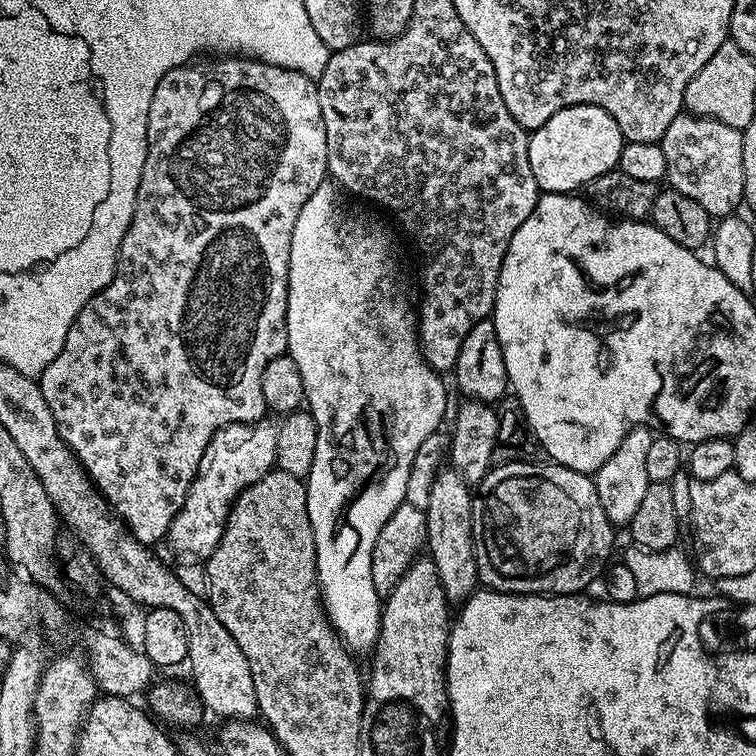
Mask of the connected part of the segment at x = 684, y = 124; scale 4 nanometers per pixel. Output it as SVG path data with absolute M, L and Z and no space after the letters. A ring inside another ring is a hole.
M681 114L666 126L666 134L658 141L662 154L666 154L671 191L694 198L698 206L708 211L709 217L723 218L733 215L741 207L744 194L744 171L742 170L742 146L744 134L741 129L726 126L709 116Z

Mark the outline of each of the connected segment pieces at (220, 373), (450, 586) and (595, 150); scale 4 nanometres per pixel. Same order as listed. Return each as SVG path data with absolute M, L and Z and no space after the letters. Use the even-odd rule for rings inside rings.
M228 54L225 56L228 57L225 60L218 61L217 64L196 64L197 62L183 64L167 72L162 78L162 82L158 82L158 86L154 90L154 98L150 102L150 114L148 115L146 166L142 170L142 178L138 186L136 209L132 215L130 226L120 243L120 254L116 257L116 273L112 275L111 282L100 293L94 298L90 298L90 302L86 302L86 306L70 326L70 334L66 336L66 342L62 346L58 358L54 358L54 362L50 362L50 366L46 366L46 370L38 378L42 398L46 398L46 406L50 406L50 414L54 414L56 430L61 439L64 440L64 445L67 446L79 461L79 465L87 472L89 480L95 485L96 491L110 505L111 511L119 517L124 527L131 532L135 540L145 546L156 546L152 544L158 543L163 536L167 537L169 535L172 520L180 513L180 508L183 507L188 492L192 489L192 483L196 481L196 476L200 473L200 463L204 457L206 446L217 430L227 424L252 424L256 420L265 419L266 409L262 398L262 370L266 370L266 362L285 355L288 351L288 263L290 262L290 238L294 230L294 222L298 222L298 214L302 214L302 206L306 206L310 194L314 194L314 190L321 188L329 175L326 126L322 118L320 90L317 81L311 80L309 76L301 72L295 72L289 68L279 68L273 64L268 64L265 60L249 58L244 54Z
M441 467L433 476L430 502L426 509L428 517L426 550L434 564L438 566L438 576L442 578L444 592L452 602L467 600L478 588L476 543L472 537L473 499L474 492L469 481L465 480L463 473L457 471L455 467Z
M575 104L558 110L550 122L529 135L530 170L534 170L541 193L572 194L577 191L575 188L583 189L594 178L613 171L619 165L625 143L618 122L606 110L593 104Z

